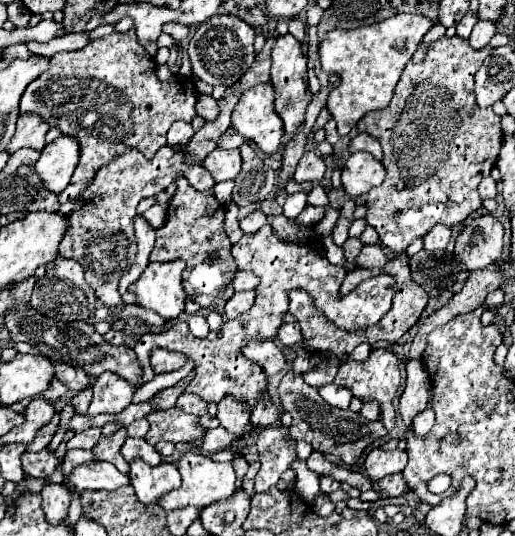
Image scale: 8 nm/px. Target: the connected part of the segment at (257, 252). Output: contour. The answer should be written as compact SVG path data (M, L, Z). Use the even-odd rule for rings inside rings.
M264 226L254 236L248 236L248 234L242 236L242 240L232 246L232 256L236 260L238 270L250 270L262 280L256 290L254 306L248 312L244 312L242 316L238 316L230 322L224 322L220 326L220 330L210 332L210 336L202 338L202 340L194 338L190 334L186 322L178 322L170 330L160 332L160 334L144 334L138 340L138 344L134 346L138 364L142 366L142 384L150 382L154 376L154 372L150 368L150 358L148 358L150 350L154 346L162 346L162 348L178 350L194 360L196 376L190 380L186 392L194 392L206 402L220 402L226 394L232 394L236 400L246 400L250 406L256 406L256 402L258 402L256 396L266 390L268 382L264 380L262 368L256 362L250 362L240 350L252 338L254 340L270 340L276 336L280 322L288 310L288 292L292 288L306 290L314 298L318 310L322 310L324 314L330 314L330 320L334 320L340 328L350 330L350 314L346 316L348 308L340 296L340 284L344 280L346 268L332 266L326 260L326 256L322 254L322 250L316 248L316 244L298 246L298 244L280 242L276 238L274 230L270 226Z

